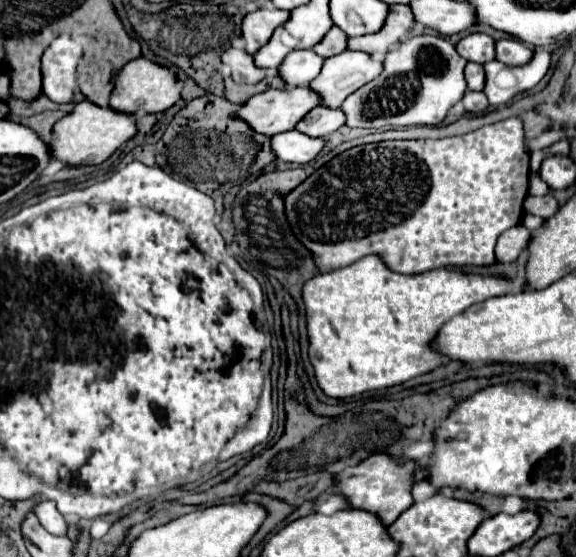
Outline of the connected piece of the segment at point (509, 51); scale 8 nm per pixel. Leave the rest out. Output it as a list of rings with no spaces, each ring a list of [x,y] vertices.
[[[517,39],[497,41],[497,61],[505,65],[511,65],[511,67],[527,65],[531,57],[533,57],[533,49],[529,49],[523,41],[517,41]]]

